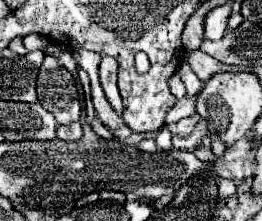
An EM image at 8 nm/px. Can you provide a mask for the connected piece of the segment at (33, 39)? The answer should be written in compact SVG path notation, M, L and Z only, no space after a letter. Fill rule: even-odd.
M36 33L25 35L25 37L23 37L23 44L29 52L34 50L44 50L45 45L48 43L49 40L47 37L43 37L43 35Z

